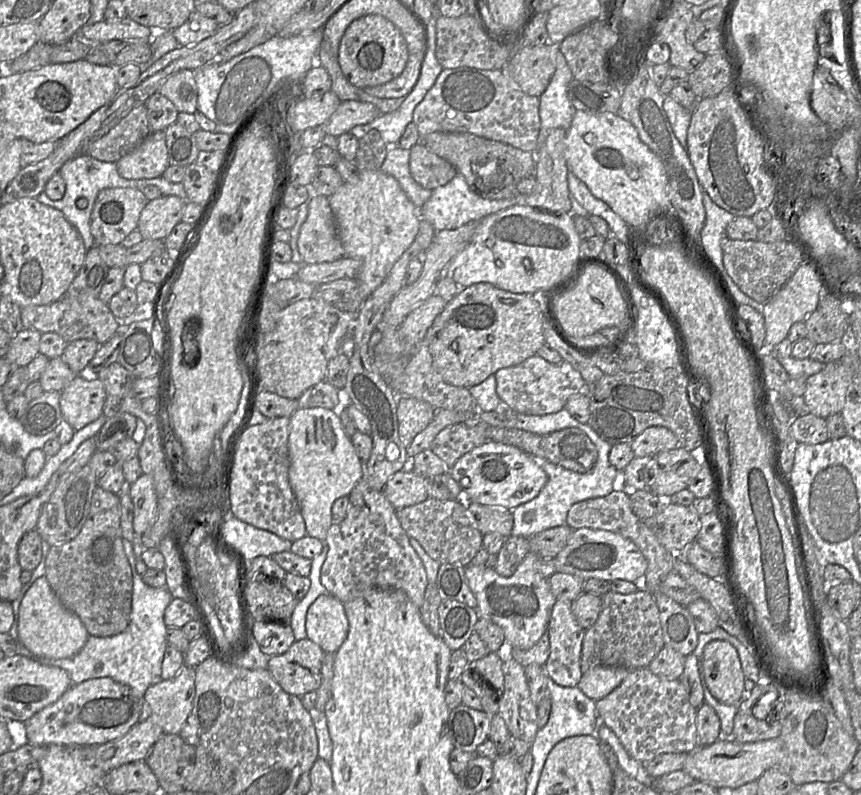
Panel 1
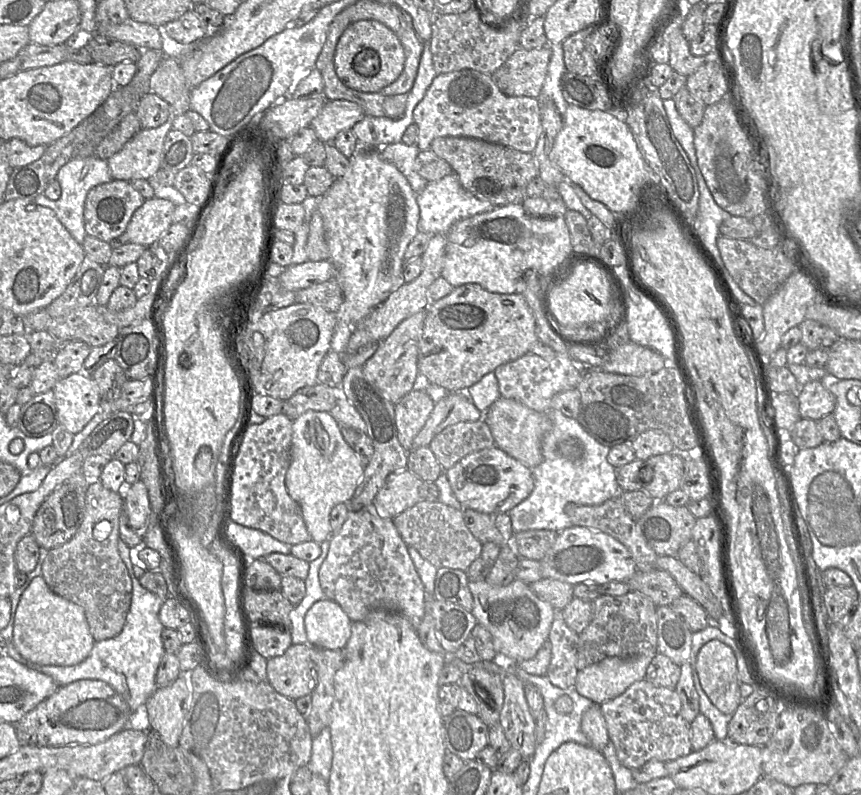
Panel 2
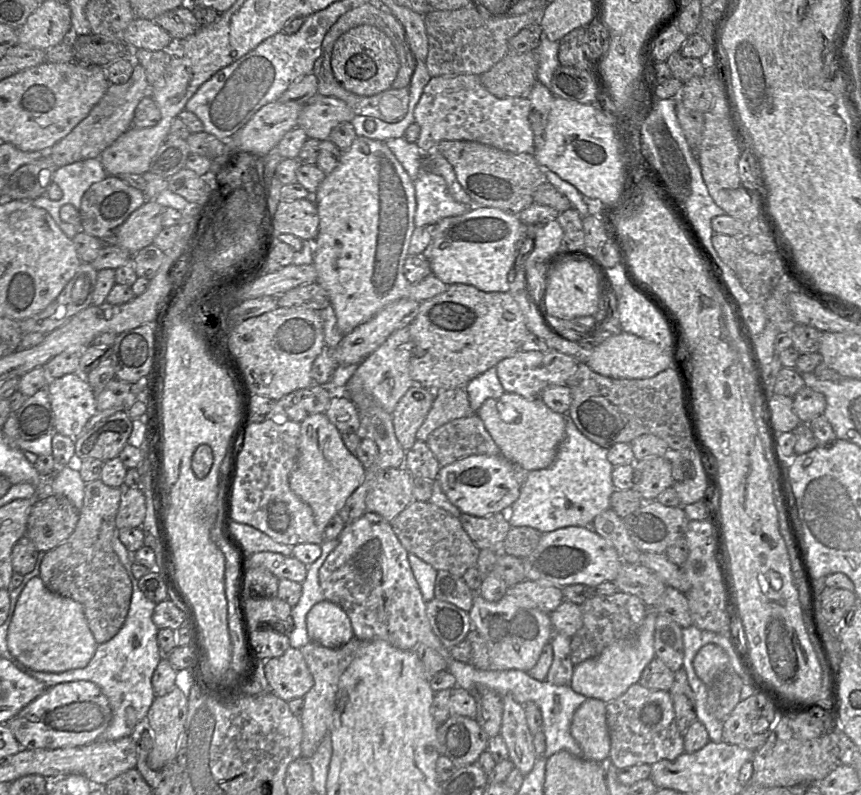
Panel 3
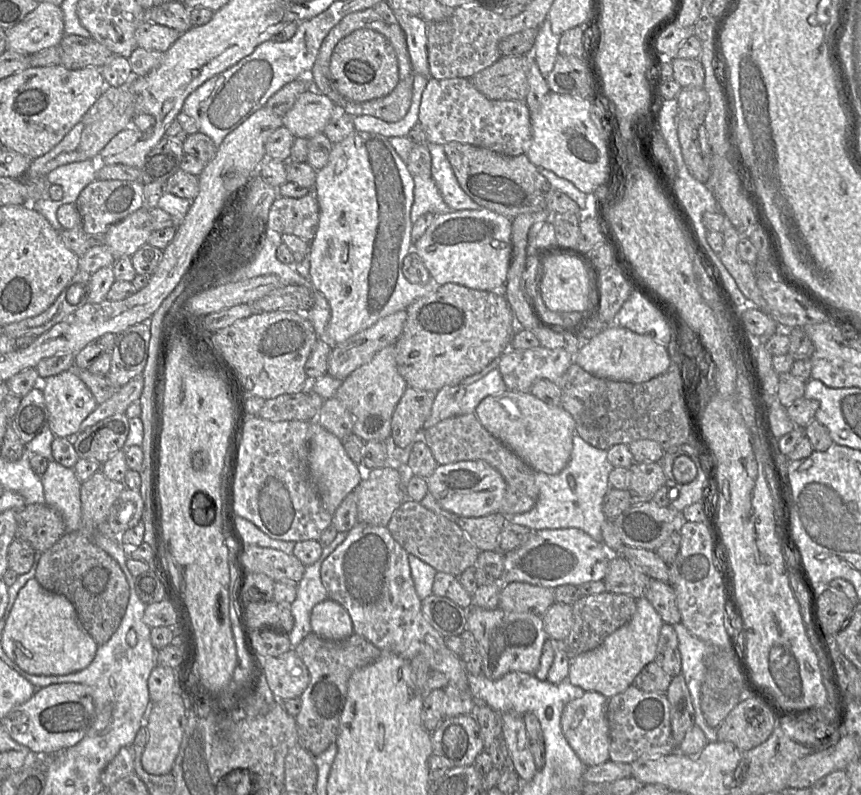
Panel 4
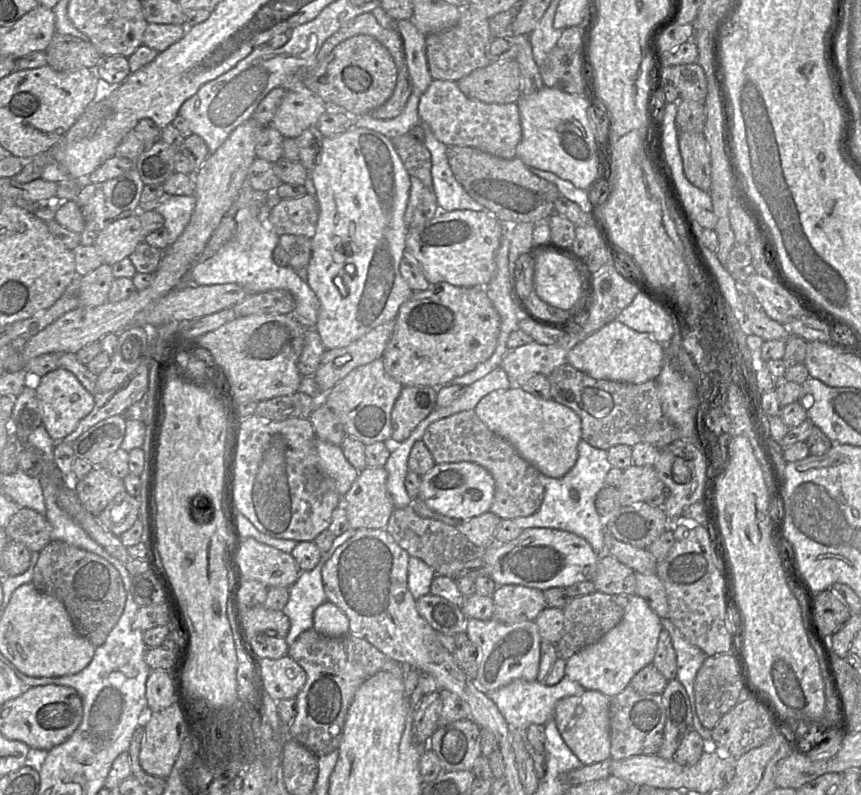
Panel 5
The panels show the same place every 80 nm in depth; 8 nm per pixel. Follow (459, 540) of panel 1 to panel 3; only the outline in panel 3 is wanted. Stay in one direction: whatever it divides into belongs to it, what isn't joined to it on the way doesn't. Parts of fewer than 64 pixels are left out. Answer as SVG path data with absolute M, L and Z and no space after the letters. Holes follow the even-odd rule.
M413 501L390 523L404 548L437 571L446 570L462 576L467 569L476 566L480 549L470 539L457 517L433 503Z

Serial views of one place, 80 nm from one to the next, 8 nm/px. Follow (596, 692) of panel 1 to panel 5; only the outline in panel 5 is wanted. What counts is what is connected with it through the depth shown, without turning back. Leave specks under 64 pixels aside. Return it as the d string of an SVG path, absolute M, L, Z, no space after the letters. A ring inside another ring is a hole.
M636 594L629 595L621 622L599 641L568 658L565 675L585 690L596 690L613 698L629 685L631 679L642 668L652 663L662 629L661 618L650 608L646 600Z

